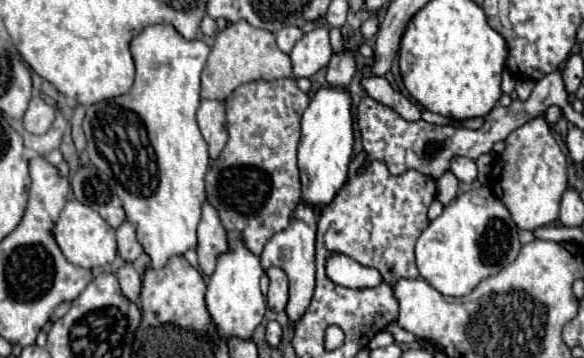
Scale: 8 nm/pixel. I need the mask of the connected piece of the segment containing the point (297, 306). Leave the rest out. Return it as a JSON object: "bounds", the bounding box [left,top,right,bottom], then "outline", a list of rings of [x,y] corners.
{"bounds":[260,203,316,325],"outline":[[[300,203],[296,207],[296,213],[292,215],[292,221],[288,225],[288,229],[276,233],[264,247],[260,261],[264,271],[270,267],[280,267],[290,281],[290,299],[286,305],[286,315],[292,321],[292,325],[296,325],[302,315],[306,313],[312,295],[314,295],[314,239],[316,239],[316,211],[310,209],[308,205]]]}

